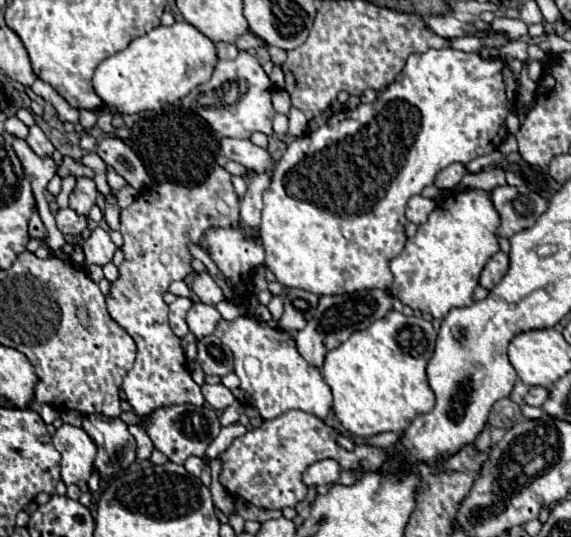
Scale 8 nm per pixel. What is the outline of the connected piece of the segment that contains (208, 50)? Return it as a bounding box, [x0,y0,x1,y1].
[93,22,217,116]

